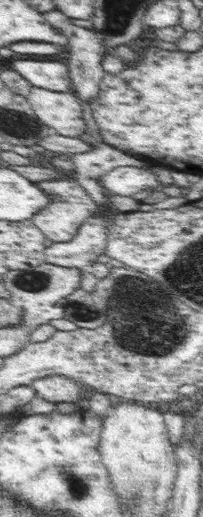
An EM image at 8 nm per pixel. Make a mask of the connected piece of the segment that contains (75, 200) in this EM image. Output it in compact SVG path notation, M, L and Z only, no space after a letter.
M57 154L49 160L53 169L59 171L62 176L60 179L39 181L39 188L48 194L49 202L47 206L40 208L31 218L31 222L40 228L45 239L53 242L65 242L72 240L87 218L98 212L99 206L91 199L91 196L79 185L76 179L76 167L70 154Z

